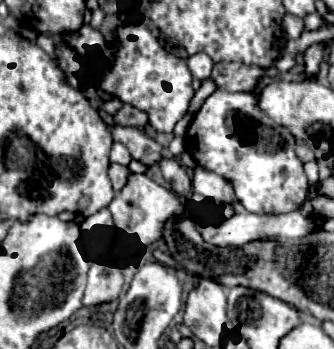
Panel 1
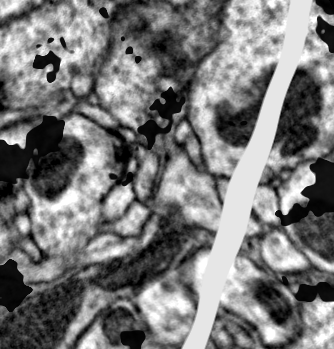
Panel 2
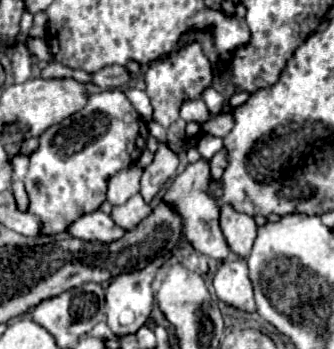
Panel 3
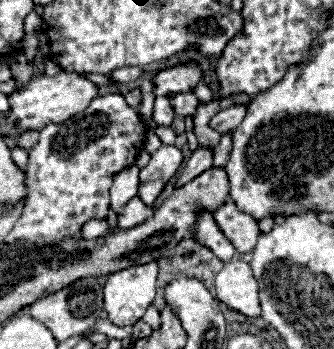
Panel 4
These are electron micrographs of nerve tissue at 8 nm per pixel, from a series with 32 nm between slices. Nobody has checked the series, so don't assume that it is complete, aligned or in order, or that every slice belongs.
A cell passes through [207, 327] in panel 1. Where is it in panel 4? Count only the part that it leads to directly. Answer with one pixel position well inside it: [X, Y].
[128, 295]

